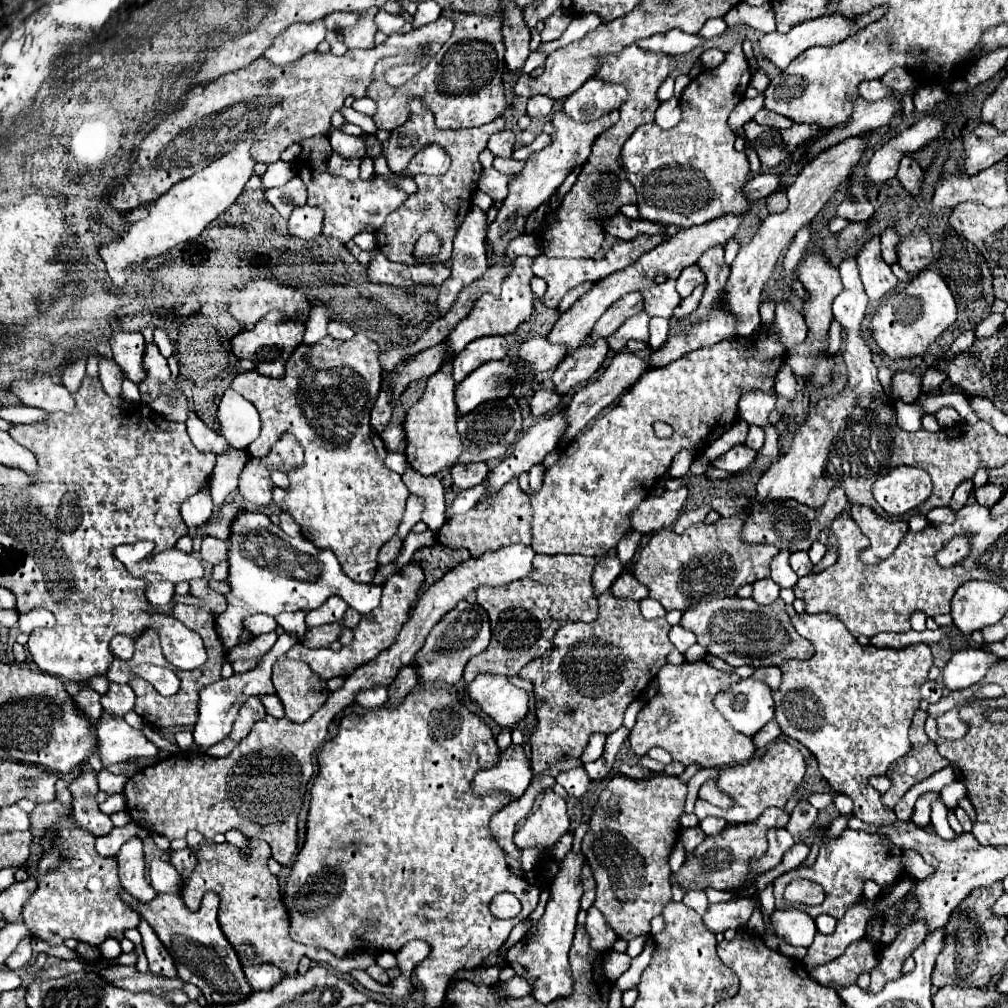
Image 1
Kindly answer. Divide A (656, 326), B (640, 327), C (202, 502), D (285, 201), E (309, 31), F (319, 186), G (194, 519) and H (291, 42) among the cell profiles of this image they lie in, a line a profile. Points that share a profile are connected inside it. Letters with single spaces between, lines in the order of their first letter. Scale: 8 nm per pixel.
A
B
C G
D
E H
F

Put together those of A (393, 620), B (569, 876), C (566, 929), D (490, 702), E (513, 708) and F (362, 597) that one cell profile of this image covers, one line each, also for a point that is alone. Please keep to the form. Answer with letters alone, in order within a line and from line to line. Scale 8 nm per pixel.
A
B C
D E
F

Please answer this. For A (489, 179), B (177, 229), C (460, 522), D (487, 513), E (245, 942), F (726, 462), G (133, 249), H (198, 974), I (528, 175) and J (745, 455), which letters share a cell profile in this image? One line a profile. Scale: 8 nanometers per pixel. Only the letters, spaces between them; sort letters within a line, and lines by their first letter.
A
B G
C D
E
F J
H
I

